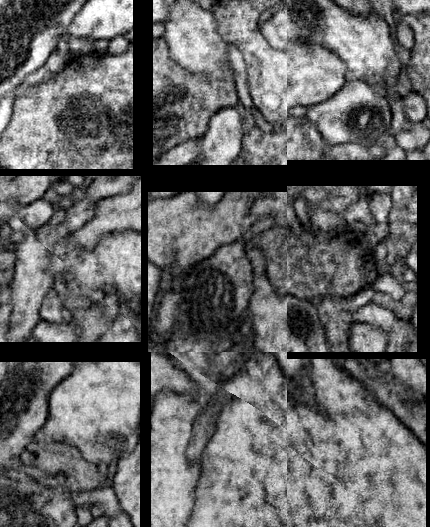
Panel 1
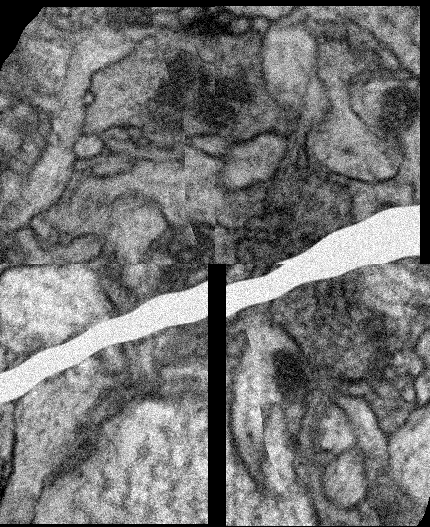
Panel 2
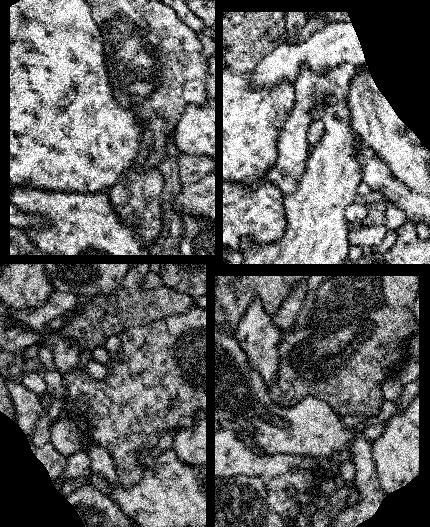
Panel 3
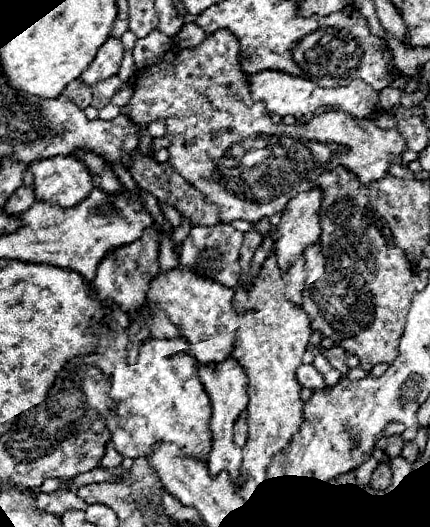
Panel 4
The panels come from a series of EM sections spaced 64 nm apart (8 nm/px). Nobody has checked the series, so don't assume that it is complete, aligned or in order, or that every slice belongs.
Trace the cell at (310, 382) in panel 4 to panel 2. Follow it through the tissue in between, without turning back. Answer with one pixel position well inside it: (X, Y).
(115, 163)

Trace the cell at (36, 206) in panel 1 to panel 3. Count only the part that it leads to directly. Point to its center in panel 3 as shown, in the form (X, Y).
(375, 214)

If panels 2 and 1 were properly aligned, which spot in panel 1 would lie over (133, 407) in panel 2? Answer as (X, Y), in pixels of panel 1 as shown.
(226, 418)

